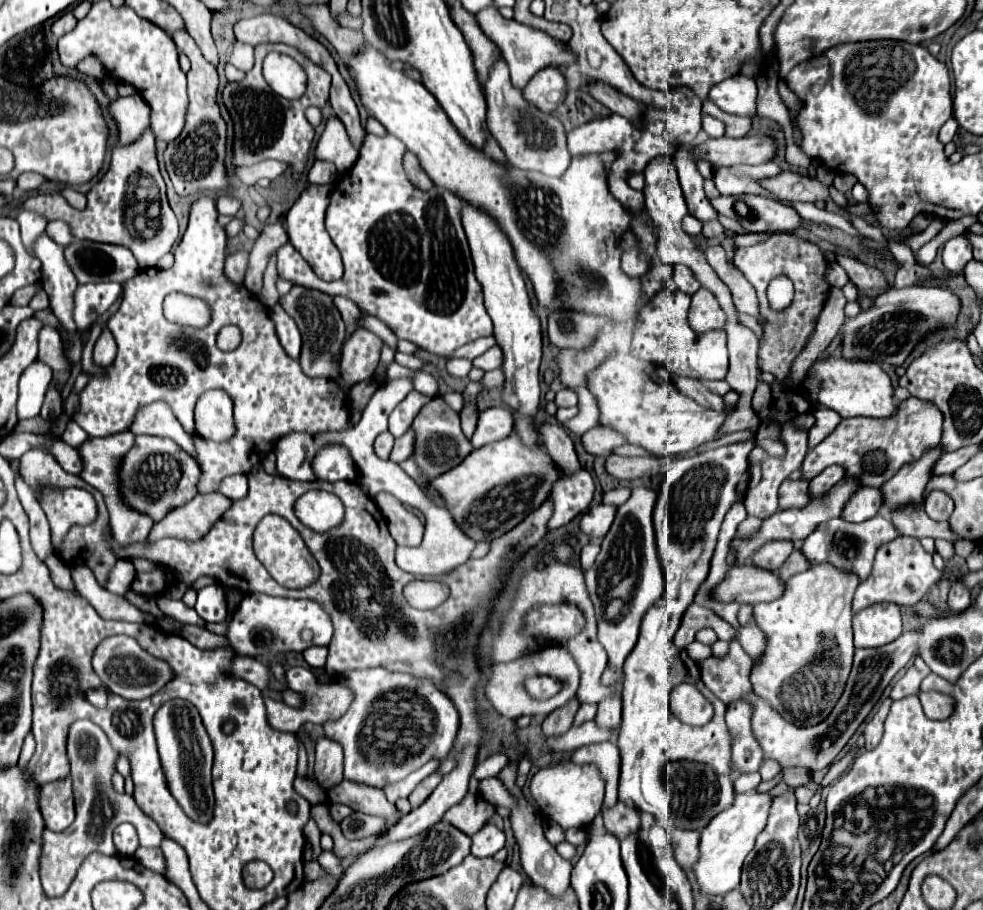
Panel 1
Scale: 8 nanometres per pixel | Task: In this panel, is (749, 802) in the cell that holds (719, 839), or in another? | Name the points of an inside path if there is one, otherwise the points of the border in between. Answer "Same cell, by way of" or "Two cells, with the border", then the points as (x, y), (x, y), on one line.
Same cell, by way of (738, 838)

